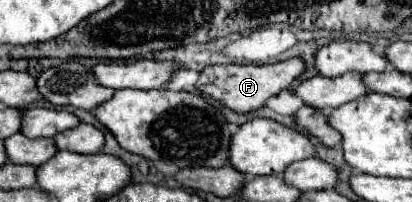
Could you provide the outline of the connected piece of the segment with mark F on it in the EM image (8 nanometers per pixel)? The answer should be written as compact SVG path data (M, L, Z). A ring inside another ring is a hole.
M293 57L273 65L211 65L205 67L199 75L197 89L203 95L209 95L237 113L249 113L261 109L271 97L289 89L289 85L305 71L305 61Z

